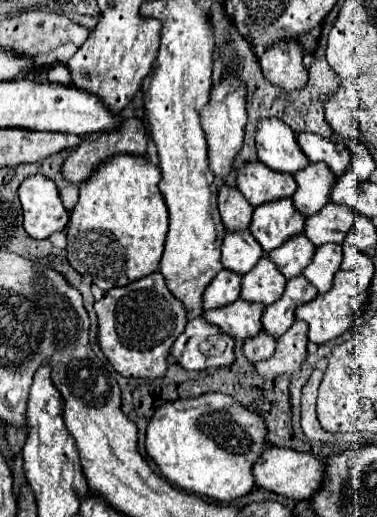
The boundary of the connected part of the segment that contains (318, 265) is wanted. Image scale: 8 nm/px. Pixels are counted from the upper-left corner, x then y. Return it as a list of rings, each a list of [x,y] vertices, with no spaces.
[[[326,243],[316,249],[310,265],[304,267],[302,275],[308,281],[312,281],[318,293],[326,293],[332,287],[332,279],[334,273],[340,269],[340,263],[342,263],[342,245]]]

